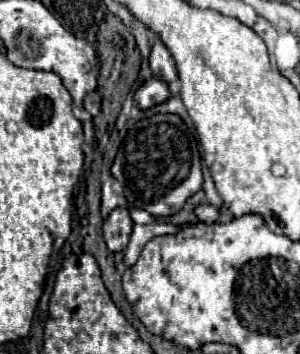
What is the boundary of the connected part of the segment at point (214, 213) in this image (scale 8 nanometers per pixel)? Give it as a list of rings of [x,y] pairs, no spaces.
[[[201,204],[201,206],[195,208],[195,216],[205,224],[213,224],[219,218],[219,210],[215,206],[211,206],[211,204]]]

